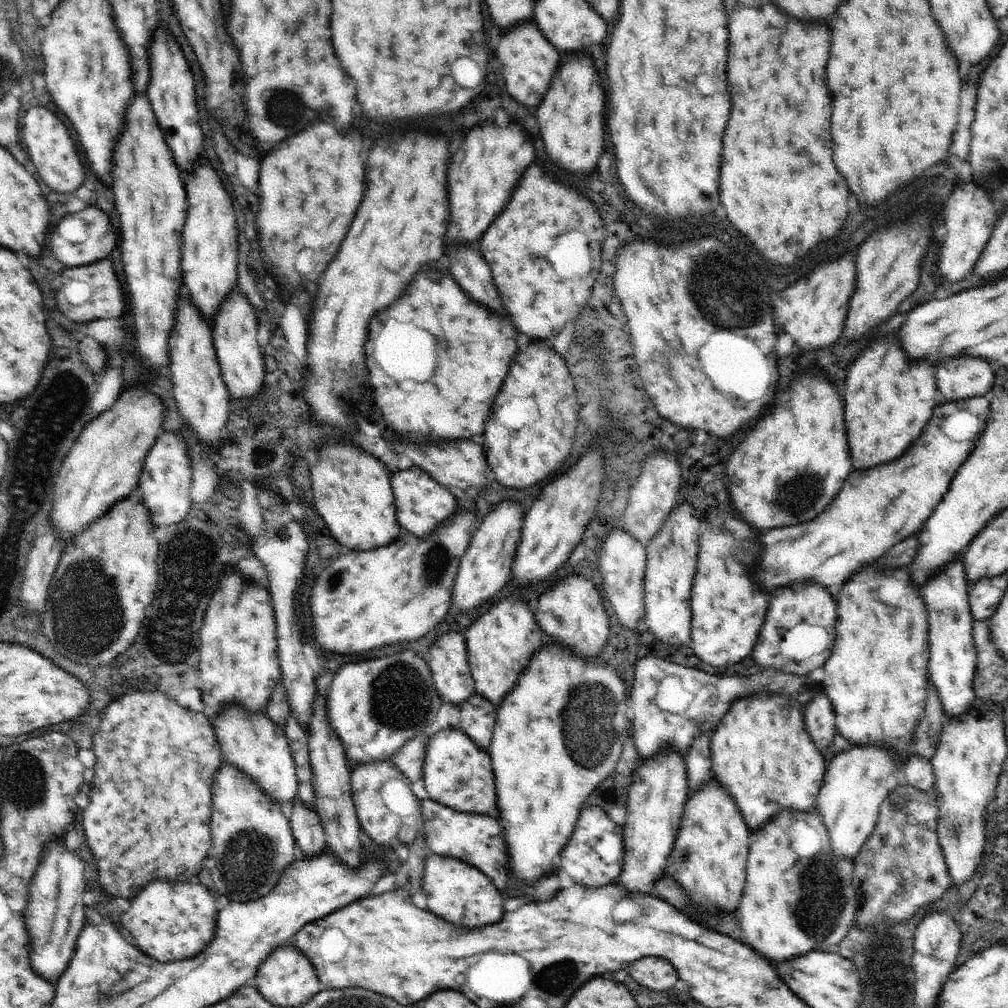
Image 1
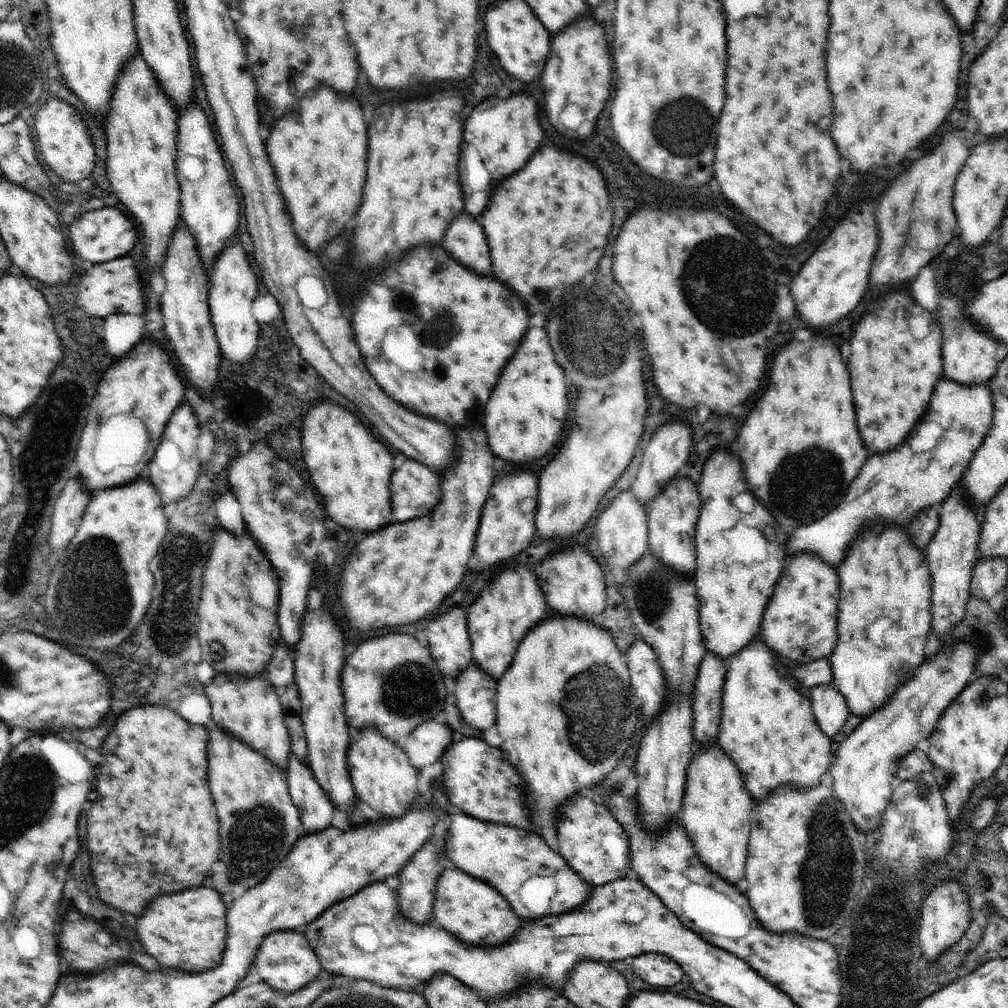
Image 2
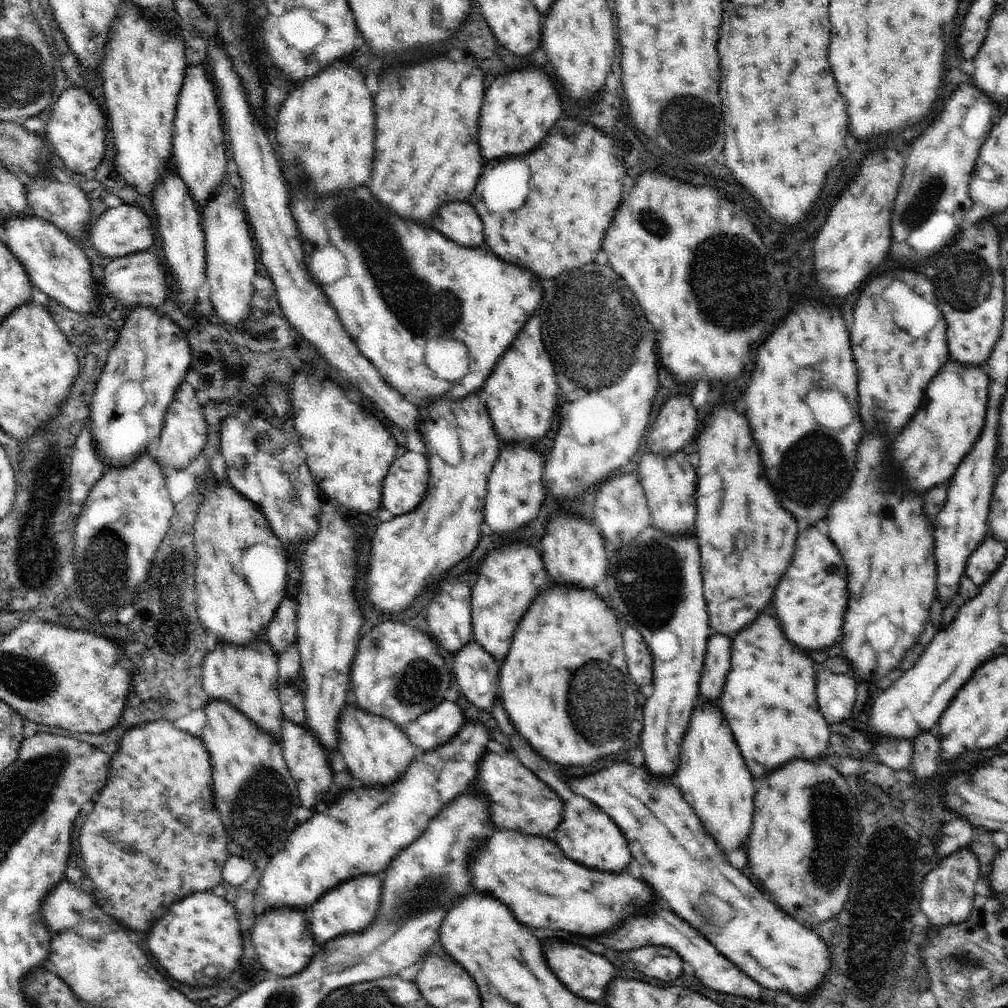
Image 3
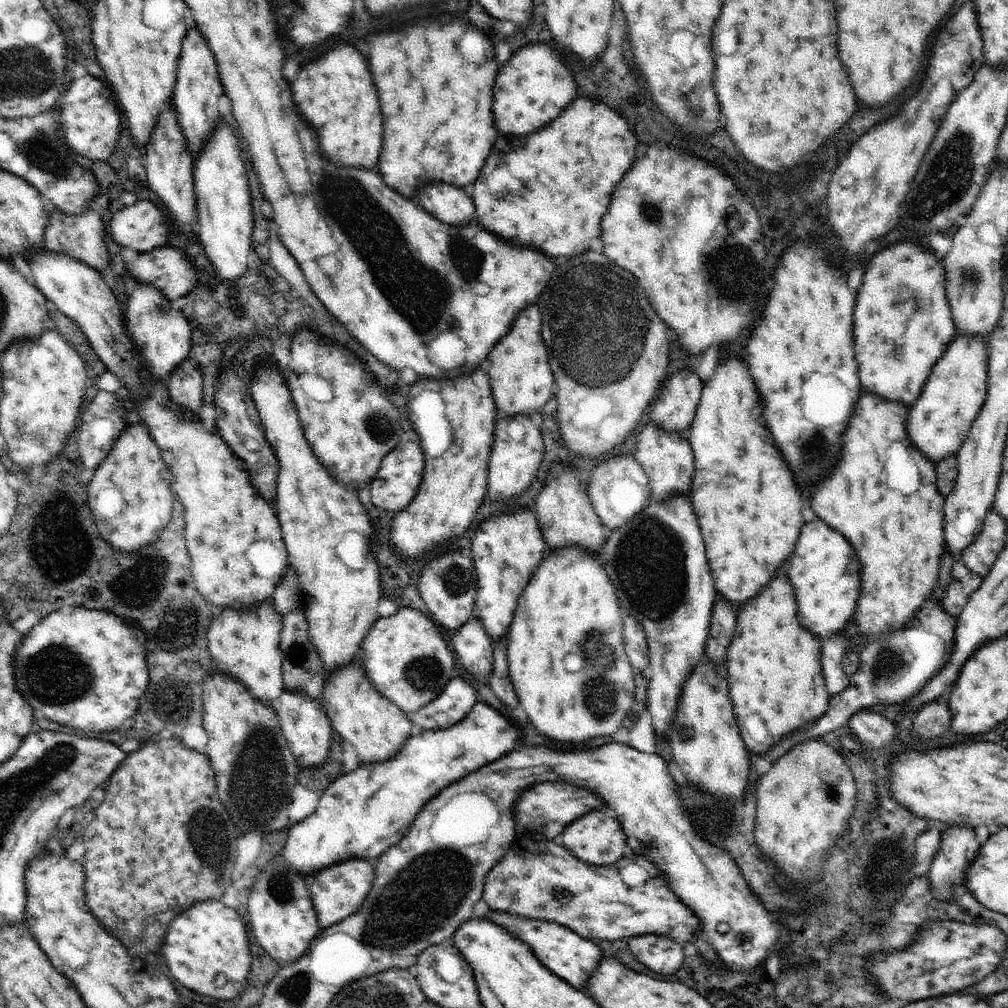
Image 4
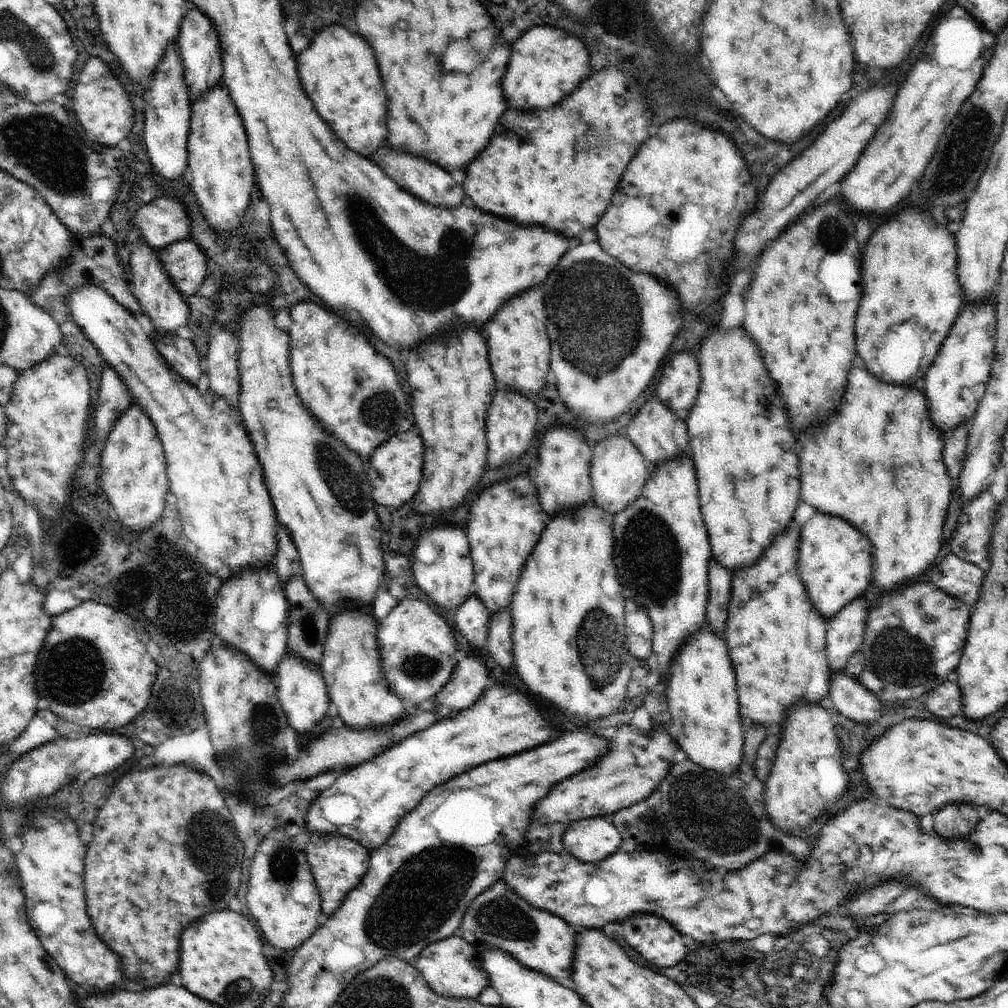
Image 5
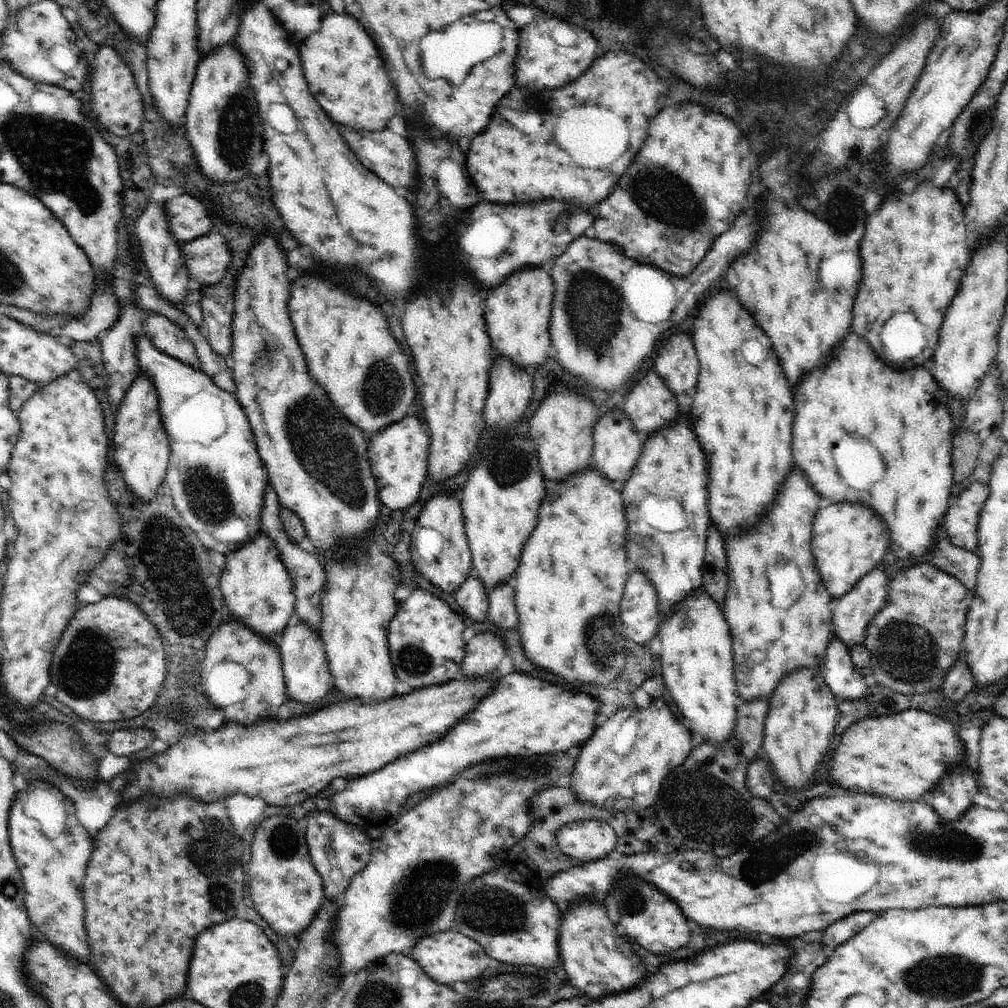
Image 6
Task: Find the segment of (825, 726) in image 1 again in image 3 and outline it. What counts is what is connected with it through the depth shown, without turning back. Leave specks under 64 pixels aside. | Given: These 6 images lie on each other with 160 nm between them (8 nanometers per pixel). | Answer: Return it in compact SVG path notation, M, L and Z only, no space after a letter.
M822 670L816 678L816 692L818 692L818 704L824 712L824 718L828 724L842 722L852 716L852 706L856 700L856 688L858 680L848 674Z

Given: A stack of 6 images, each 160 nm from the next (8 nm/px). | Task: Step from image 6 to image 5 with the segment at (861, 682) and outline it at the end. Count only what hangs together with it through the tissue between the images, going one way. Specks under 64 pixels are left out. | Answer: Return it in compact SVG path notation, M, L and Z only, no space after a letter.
M831 671L827 696L830 697L833 707L838 708L839 713L856 722L870 724L872 720L881 717L882 706L879 698L857 677L850 676L846 671Z

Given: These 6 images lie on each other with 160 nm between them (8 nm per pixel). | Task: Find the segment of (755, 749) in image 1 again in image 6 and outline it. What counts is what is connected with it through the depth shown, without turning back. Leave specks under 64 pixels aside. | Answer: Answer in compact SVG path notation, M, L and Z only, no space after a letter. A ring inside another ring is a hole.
M794 466L770 514L756 524L756 530L724 538L730 576L724 616L732 628L736 688L744 700L770 696L790 672L798 672L798 668L820 671L826 660L826 650L834 633L833 614L828 608L833 598L818 576L810 550L812 524L819 505L820 496L810 488L806 474ZM778 562L798 562L800 580L794 582L794 588L782 592L772 590L770 576L776 570L788 572L788 566L780 566Z

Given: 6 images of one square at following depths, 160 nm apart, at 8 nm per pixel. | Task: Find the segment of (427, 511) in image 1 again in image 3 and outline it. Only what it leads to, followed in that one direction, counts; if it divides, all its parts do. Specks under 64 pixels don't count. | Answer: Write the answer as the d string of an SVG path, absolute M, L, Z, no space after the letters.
M406 451L396 457L382 485L382 506L394 516L412 512L426 496L430 478L427 457L420 452Z

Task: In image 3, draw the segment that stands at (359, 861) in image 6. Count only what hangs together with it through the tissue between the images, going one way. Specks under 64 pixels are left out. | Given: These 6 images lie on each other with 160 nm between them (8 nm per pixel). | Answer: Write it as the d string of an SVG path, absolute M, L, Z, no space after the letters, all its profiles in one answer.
M370 874L370 876L356 876L354 880L346 880L342 884L338 884L338 888L324 892L318 902L315 902L309 910L309 917L314 933L320 948L324 947L330 939L336 937L363 931L369 927L373 921L375 912L381 903L383 880L378 878L378 874Z

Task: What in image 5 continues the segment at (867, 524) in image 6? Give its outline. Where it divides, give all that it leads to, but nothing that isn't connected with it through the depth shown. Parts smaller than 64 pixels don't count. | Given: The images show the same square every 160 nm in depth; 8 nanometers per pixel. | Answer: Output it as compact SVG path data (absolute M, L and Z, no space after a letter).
M816 512L800 530L798 572L810 600L830 621L845 604L858 598L870 586L874 546L870 546L870 540L862 536L862 532L856 532L852 524L846 524L846 520L822 512Z

